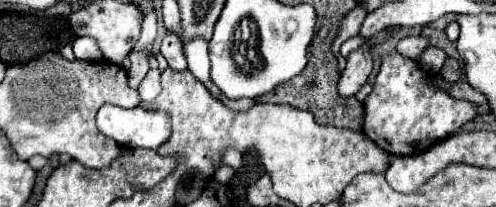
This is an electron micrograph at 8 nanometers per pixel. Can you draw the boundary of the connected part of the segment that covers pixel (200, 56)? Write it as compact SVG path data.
M194 38L190 42L182 42L184 44L184 54L188 60L188 70L211 90L216 97L221 91L212 82L210 78L210 58L208 58L208 42L202 38Z

